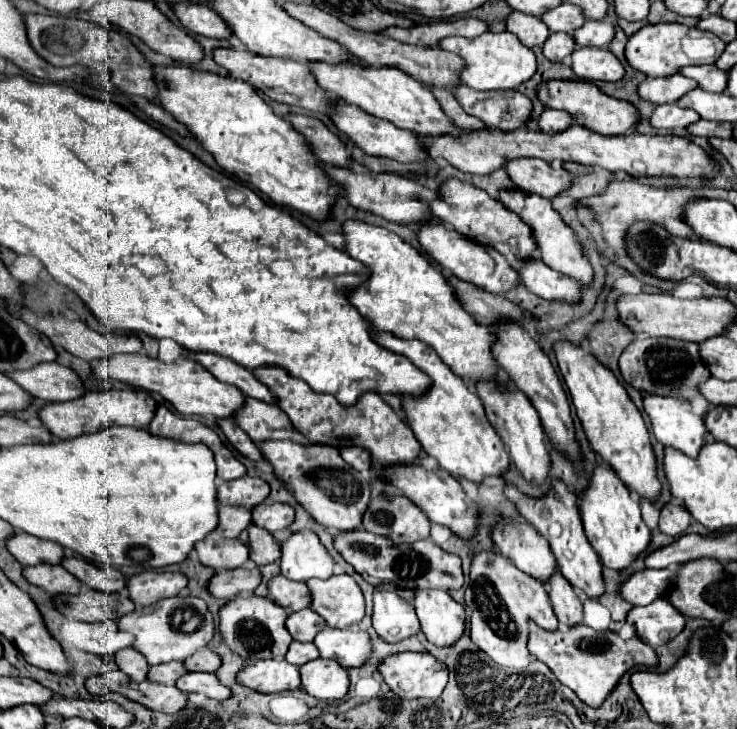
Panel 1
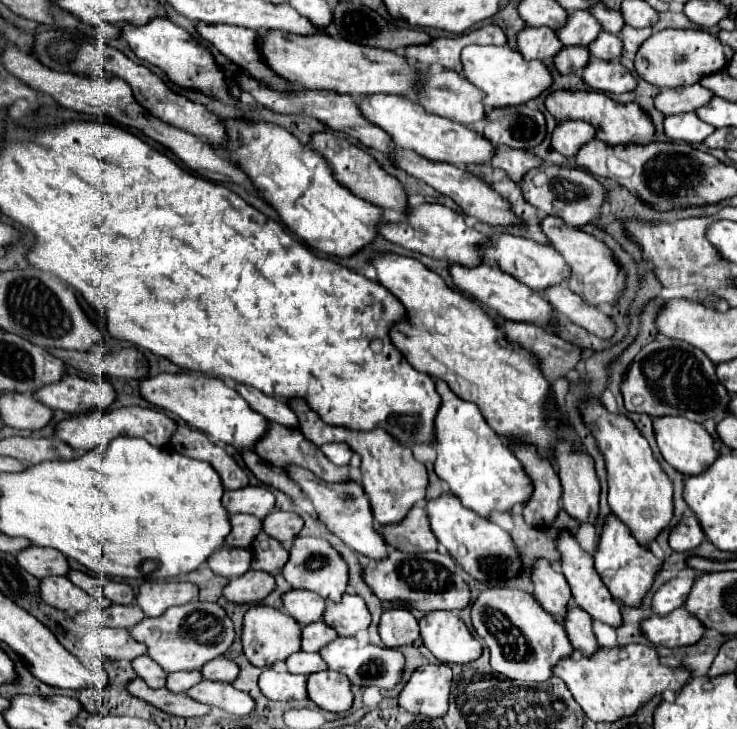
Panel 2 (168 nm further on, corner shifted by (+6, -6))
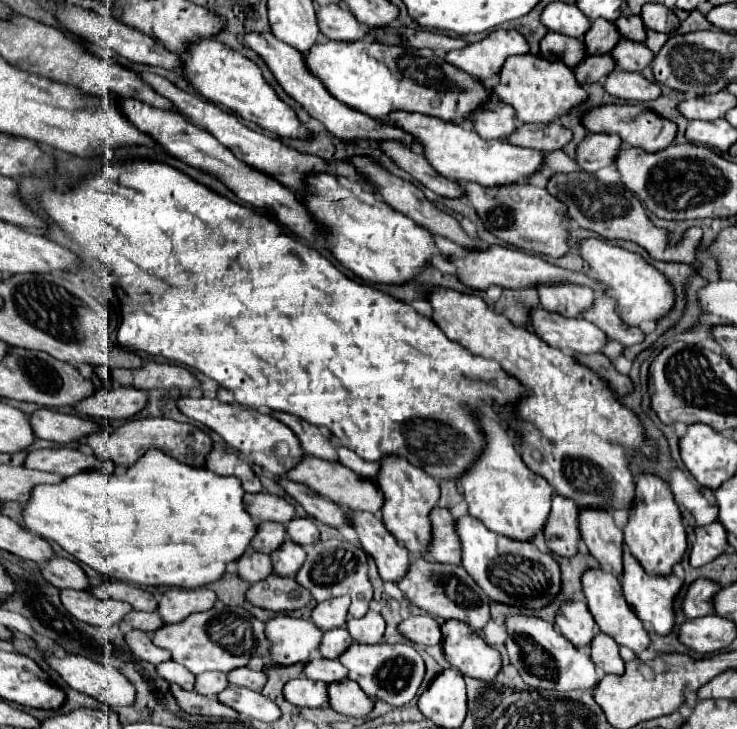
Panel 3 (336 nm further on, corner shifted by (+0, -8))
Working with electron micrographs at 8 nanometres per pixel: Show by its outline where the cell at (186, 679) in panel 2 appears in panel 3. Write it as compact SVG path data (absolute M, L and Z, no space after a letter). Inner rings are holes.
M203 672L203 674L197 676L195 692L203 694L203 696L217 696L227 686L229 686L227 674L223 674L223 672Z

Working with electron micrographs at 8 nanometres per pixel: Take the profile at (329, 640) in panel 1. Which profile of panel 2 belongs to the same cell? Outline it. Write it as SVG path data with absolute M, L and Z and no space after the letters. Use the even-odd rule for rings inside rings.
M335 638L333 642L325 644L319 650L321 658L325 658L327 668L335 670L335 672L345 672L345 676L351 680L351 684L355 686L377 686L377 688L385 688L391 690L403 672L403 654L397 648L379 648L379 646L371 646L371 644L359 644L357 638Z

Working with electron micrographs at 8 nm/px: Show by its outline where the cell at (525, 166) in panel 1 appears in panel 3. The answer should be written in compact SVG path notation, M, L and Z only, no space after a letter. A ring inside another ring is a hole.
M557 172L557 174L551 176L551 180L547 184L547 190L553 196L559 196L559 200L563 200L567 204L569 216L573 220L577 220L579 226L593 230L607 240L615 240L615 238L631 240L631 242L639 244L641 248L645 248L649 252L649 256L655 258L655 260L683 262L683 264L689 264L693 268L699 266L697 250L699 250L701 240L703 240L703 230L693 226L693 228L683 232L679 242L675 242L663 228L655 228L651 224L651 220L647 220L647 212L645 212L643 204L627 188L603 184L597 176L587 174L587 172L573 172L573 174Z

